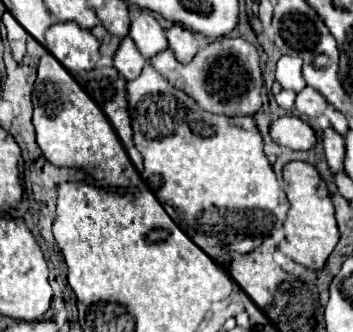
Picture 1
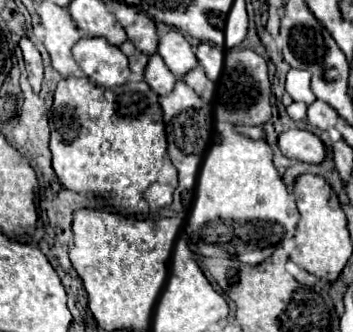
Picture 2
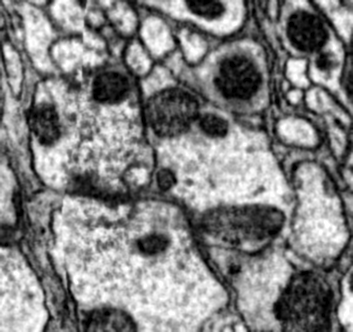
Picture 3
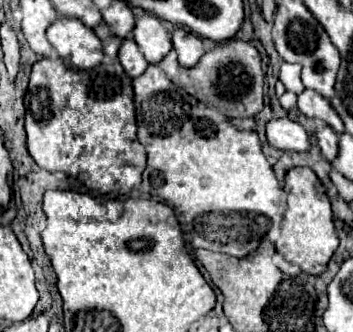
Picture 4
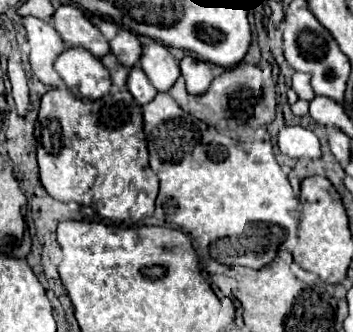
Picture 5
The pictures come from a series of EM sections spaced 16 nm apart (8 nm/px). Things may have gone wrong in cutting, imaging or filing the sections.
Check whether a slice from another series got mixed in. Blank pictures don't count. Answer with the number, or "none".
none

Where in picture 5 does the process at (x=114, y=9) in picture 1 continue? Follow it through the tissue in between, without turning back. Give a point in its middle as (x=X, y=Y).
(x=126, y=46)

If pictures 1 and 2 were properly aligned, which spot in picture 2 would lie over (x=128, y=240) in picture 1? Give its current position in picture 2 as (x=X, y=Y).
(x=150, y=267)

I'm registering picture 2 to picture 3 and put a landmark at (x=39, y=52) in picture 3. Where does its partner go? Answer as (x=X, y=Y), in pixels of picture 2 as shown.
(x=60, y=52)

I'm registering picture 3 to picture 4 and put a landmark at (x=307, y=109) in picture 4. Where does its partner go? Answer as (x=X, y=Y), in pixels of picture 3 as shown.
(x=314, y=104)

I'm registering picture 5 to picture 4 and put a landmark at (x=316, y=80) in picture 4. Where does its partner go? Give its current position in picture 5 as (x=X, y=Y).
(x=328, y=88)

